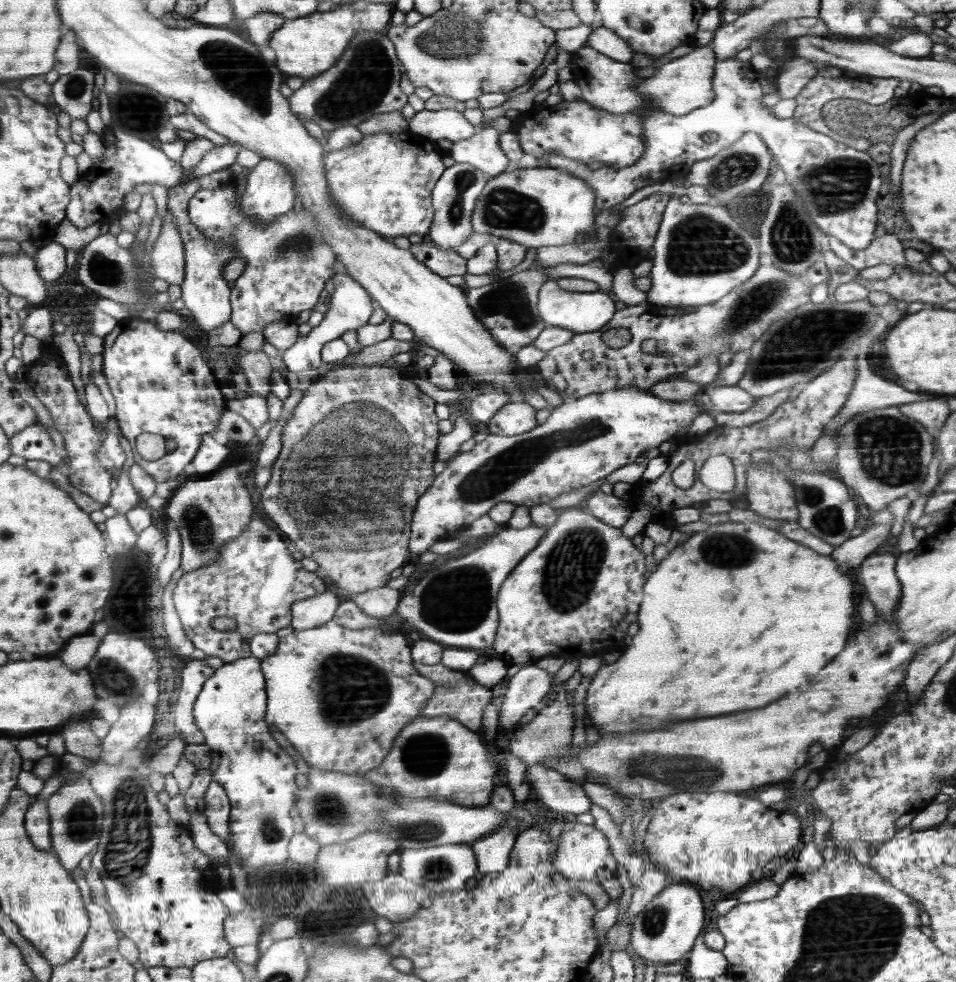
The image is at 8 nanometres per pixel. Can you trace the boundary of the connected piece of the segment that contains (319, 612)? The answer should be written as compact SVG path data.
M324 592L318 596L299 600L290 608L290 627L294 631L316 628L332 621L340 604L334 592Z

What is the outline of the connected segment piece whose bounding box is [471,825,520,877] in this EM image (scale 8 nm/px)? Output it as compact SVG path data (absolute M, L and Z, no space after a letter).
M504 825L497 833L490 833L471 844L477 855L481 877L493 876L508 866L510 853L519 833L520 830L512 830L510 826Z

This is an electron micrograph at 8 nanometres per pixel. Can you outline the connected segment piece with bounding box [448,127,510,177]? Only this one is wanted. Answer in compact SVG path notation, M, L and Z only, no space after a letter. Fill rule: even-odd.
M494 127L482 131L467 140L460 140L450 148L451 162L466 162L478 167L487 177L495 177L507 170L509 158L500 147L500 131Z

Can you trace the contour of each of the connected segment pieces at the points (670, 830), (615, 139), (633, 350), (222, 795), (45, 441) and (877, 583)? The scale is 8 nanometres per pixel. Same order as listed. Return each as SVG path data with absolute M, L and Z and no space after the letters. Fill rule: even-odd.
M683 792L682 794L670 795L668 798L661 800L662 804L658 804L658 808L656 808L656 812L654 812L650 824L648 824L648 829L641 838L641 842L644 846L643 853L649 854L650 858L653 858L655 862L662 865L665 872L668 871L668 876L671 881L686 881L691 882L692 885L697 884L703 888L706 894L709 894L713 888L717 888L723 897L727 894L732 894L732 892L736 892L738 888L742 888L742 886L750 880L750 876L752 876L752 872L754 872L756 868L764 868L764 864L766 864L766 862L772 862L776 856L784 857L788 850L792 850L792 848L800 842L802 824L800 824L800 820L798 820L796 816L792 816L792 812L790 814L788 814L788 812L780 812L780 808L767 807L759 800L748 796L738 796L738 794L732 794L732 792L712 792L710 794L703 792L688 792L688 794L684 794Z
M583 100L576 102L562 101L556 106L546 104L534 106L531 110L520 112L513 120L512 130L518 135L521 150L524 154L532 154L536 158L542 158L546 152L558 151L565 158L578 160L585 165L591 162L602 162L609 168L624 168L633 165L645 152L644 122L638 114L611 114L605 111L595 110L586 106Z
M774 265L761 266L750 281L737 286L720 301L700 307L683 307L680 311L674 311L671 306L663 311L647 303L626 305L617 310L612 320L601 329L577 333L572 340L550 350L547 355L556 361L557 372L567 382L563 393L566 399L622 390L627 386L649 390L657 382L685 373L707 357L749 350L768 332L770 325L810 303L812 288L804 276L792 276ZM618 327L631 332L632 339L620 349L609 348L602 341L601 334ZM644 340L656 340L656 355L642 352ZM584 352L592 352L592 358L582 358Z
M215 780L211 784L205 799L208 803L205 813L208 815L210 826L231 848L231 832L233 829L231 827L231 814L233 813L233 806L228 791Z
M40 422L13 436L11 441L14 454L28 460L46 460L58 466L68 456L66 450L63 451L54 444L48 427Z
M892 554L870 555L860 565L860 578L878 614L890 620L901 608L902 584L897 576L897 558Z

